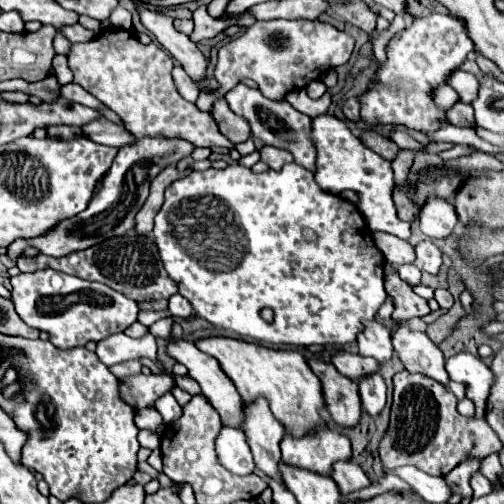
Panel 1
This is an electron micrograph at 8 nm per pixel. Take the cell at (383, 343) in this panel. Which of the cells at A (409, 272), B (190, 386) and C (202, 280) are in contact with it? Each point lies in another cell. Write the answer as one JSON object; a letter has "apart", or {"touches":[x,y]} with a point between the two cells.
{"A":"apart","B":"apart","C":{"touches":[364,328]}}

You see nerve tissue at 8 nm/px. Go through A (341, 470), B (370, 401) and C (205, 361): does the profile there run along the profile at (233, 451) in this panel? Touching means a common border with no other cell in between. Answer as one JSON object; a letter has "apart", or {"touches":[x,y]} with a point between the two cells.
{"A":"apart","B":"apart","C":{"touches":[231,427]}}

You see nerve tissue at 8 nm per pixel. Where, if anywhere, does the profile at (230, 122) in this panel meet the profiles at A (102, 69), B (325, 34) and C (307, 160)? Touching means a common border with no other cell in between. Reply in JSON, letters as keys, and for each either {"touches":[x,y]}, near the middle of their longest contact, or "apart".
{"A":{"touches":[220,130]},"B":{"touches":[215,102]},"C":{"touches":[238,114]}}

